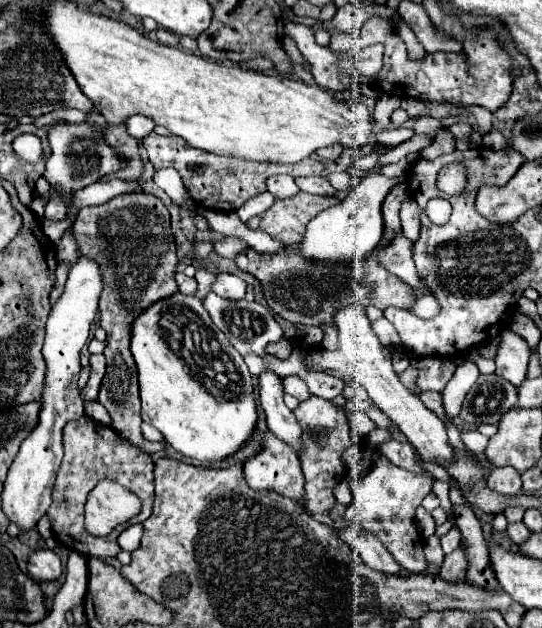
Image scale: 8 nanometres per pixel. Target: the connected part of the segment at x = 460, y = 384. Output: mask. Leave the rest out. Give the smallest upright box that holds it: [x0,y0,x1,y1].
[442,360,480,418]

